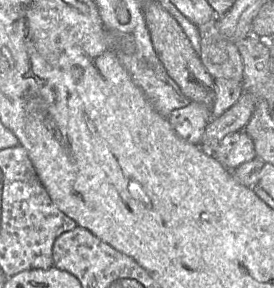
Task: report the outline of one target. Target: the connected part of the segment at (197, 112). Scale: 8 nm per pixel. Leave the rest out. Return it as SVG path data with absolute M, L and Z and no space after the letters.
M192 101L186 107L172 111L167 119L180 138L199 145L205 128L212 119L212 107Z

